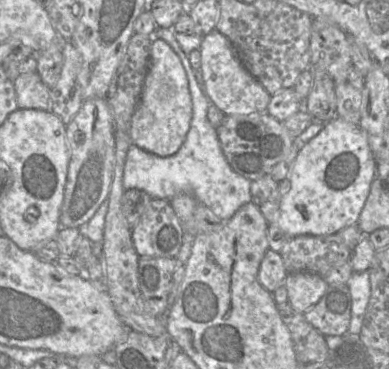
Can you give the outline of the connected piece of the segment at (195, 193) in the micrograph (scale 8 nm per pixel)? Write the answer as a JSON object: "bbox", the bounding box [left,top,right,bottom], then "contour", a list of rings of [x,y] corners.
{"bbox":[123,28,251,221],"contour":[[[157,28],[153,37],[163,39],[178,55],[185,69],[192,99],[190,128],[180,149],[172,156],[160,157],[132,144],[127,152],[123,173],[123,187],[126,190],[139,189],[155,199],[170,201],[179,194],[192,195],[200,204],[208,207],[223,221],[229,220],[243,205],[251,202],[251,181],[236,173],[227,162],[216,129],[208,120],[211,104],[199,86],[189,57],[181,49],[173,29]]]}

